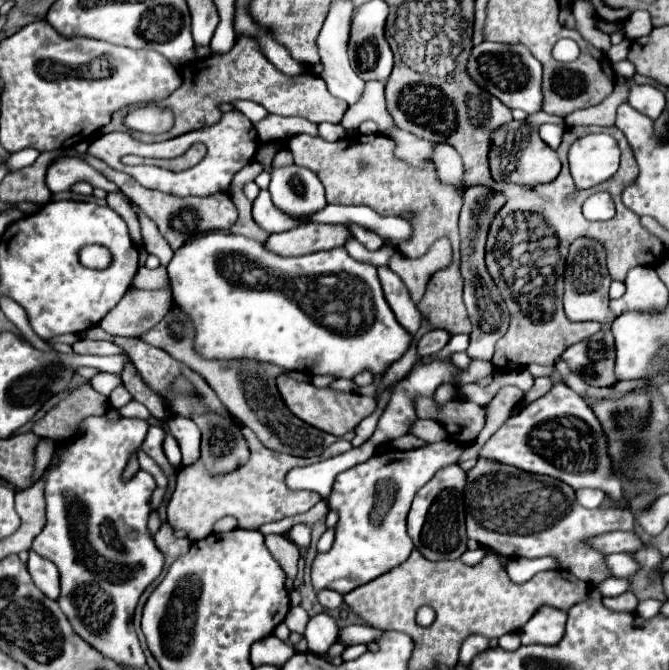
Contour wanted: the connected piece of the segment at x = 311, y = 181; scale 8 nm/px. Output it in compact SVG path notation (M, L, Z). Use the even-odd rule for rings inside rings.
M291 164L281 168L271 166L269 174L271 174L269 192L273 204L279 210L297 218L307 218L313 212L321 210L323 204L327 204L323 184L315 172Z

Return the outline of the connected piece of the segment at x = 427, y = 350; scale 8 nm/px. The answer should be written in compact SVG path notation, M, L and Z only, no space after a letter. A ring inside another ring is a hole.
M429 330L417 344L417 354L419 358L423 356L431 356L435 352L439 352L445 344L449 342L449 334L445 330Z

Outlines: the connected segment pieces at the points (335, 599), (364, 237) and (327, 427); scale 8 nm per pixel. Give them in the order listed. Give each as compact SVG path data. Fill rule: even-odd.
M323 588L323 590L319 590L317 592L317 598L319 598L319 602L325 606L325 608L339 608L341 604L343 604L343 596L339 594L339 592L335 592L335 590L329 590L329 588Z
M350 224L348 228L354 237L370 251L375 251L384 245L383 239L371 230L357 224Z
M279 376L277 378L277 388L285 400L285 404L289 406L289 410L299 416L303 422L329 432L333 436L343 436L347 432L353 432L355 426L367 418L369 414L375 412L377 402L375 398L369 396L361 396L357 392L339 392L333 388L315 388L311 382L299 382L299 380L291 380L291 376Z

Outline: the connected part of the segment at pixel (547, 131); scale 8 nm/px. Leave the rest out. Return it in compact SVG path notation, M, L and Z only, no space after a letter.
M541 124L539 126L539 136L545 144L549 144L551 148L557 148L561 144L561 136L563 136L565 128L557 126L557 124Z

